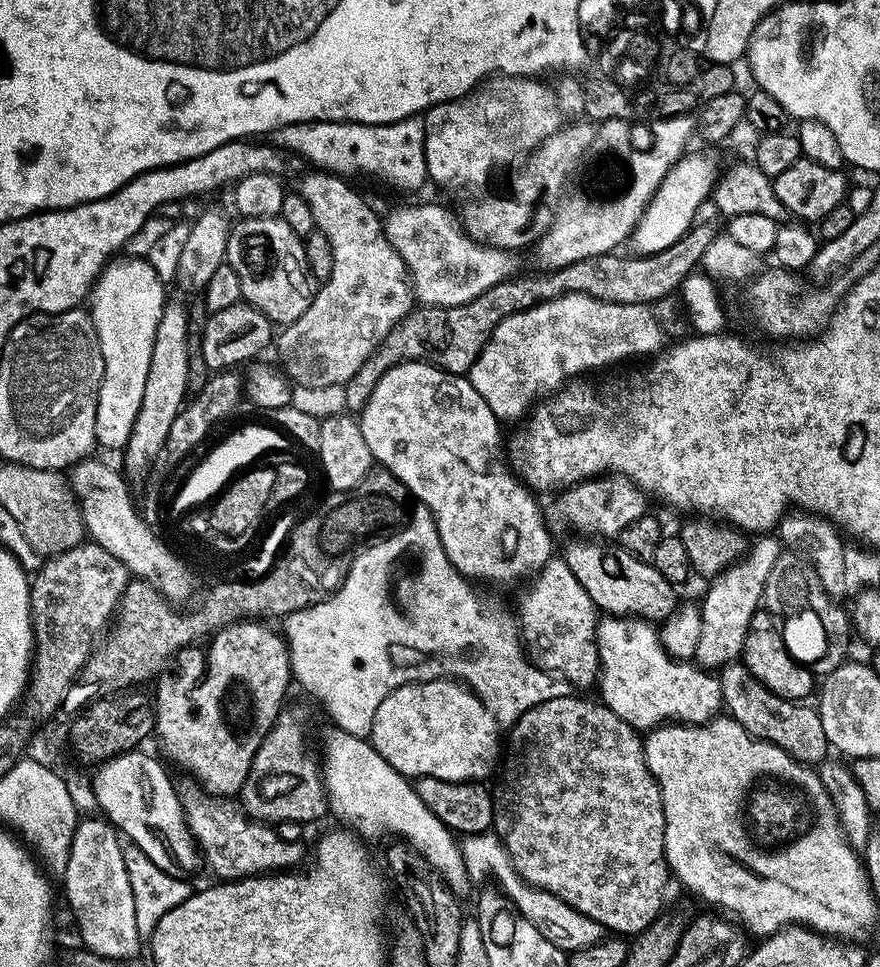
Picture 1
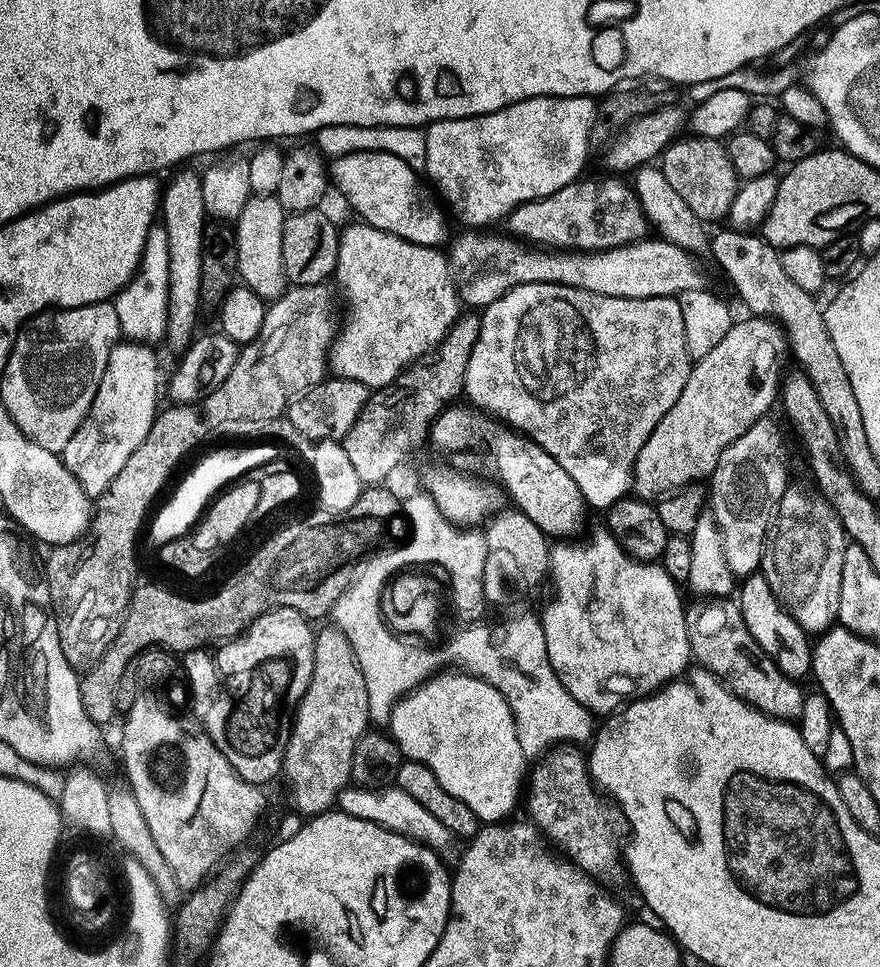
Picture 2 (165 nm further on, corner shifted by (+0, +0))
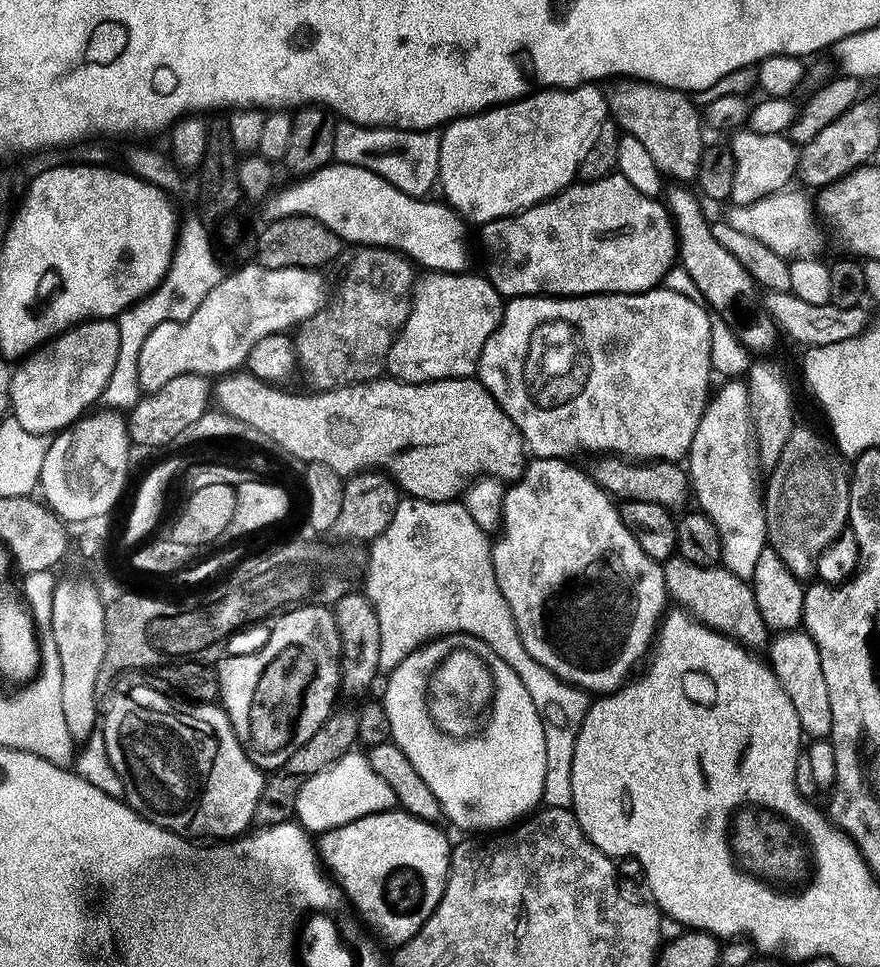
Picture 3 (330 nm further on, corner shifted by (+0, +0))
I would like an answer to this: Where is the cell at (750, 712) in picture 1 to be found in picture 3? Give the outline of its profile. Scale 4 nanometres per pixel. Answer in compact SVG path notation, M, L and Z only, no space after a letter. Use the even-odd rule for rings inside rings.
M679 554L663 561L662 567L665 590L673 601L680 603L677 605L688 615L707 628L729 636L749 650L767 649L770 643L770 629L758 610L758 602L754 598L749 581L738 578L738 574L720 564L694 566L694 562L686 562L686 558Z

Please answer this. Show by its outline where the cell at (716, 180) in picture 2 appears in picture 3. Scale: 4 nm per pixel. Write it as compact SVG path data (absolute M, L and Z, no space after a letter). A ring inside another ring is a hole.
M622 78L615 84L617 85L611 92L609 90L606 99L609 115L616 126L642 143L661 175L671 175L678 182L693 181L700 168L701 154L706 147L702 136L702 118L693 99L676 88L663 87L644 80Z

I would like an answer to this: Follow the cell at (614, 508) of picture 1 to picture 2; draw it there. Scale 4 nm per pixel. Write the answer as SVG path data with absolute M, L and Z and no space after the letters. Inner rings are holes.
M748 318L733 323L732 329L706 354L706 358L695 361L686 378L686 386L682 386L682 394L678 394L678 402L662 414L662 422L654 426L650 438L646 440L646 446L638 454L636 464L632 468L631 491L641 500L659 501L669 492L676 492L693 482L704 482L709 479L718 466L718 458L722 458L722 450L734 442L754 422L765 419L768 412L778 400L778 393L782 383L782 371L780 372L780 359L786 356L786 333L779 323L772 318Z

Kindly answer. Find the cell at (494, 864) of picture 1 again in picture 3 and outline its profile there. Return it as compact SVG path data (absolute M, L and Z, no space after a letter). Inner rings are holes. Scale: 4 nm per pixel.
M363 751L348 752L338 762L334 762L326 770L318 770L298 790L295 819L301 828L309 834L319 834L329 828L337 828L346 822L352 822L363 816L386 812L397 807L396 795L370 766L367 755Z

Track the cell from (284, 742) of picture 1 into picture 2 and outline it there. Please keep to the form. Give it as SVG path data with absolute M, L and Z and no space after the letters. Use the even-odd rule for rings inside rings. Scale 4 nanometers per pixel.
M329 626L315 633L316 641L314 642L314 674L310 674L310 686L306 690L306 694L300 699L299 706L296 707L296 715L292 718L292 733L288 739L288 745L284 751L284 766L282 769L282 780L288 783L288 796L292 799L291 807L295 811L303 814L305 817L311 818L318 816L322 812L327 812L339 801L340 793L349 787L351 781L351 762L353 761L354 748L357 746L359 739L365 732L369 731L370 721L368 719L368 699L366 698L366 678L362 678L362 670L356 661L354 650L350 646L350 642L346 638L346 634L341 628Z

